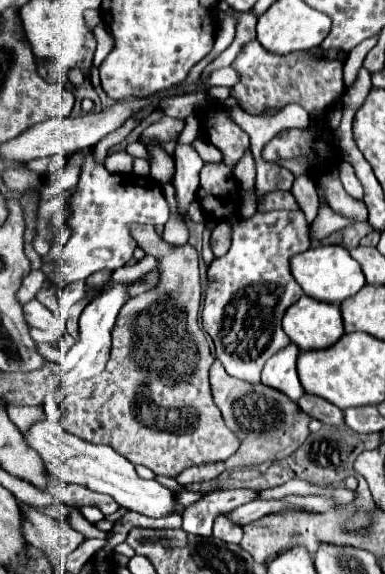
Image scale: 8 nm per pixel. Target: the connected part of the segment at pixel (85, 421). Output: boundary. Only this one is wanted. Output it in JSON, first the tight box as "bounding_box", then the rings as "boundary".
{"bounding_box":[63,226,241,478],"boundary":[[[133,226],[133,238],[145,254],[159,258],[161,284],[155,290],[139,294],[123,304],[117,314],[115,328],[111,330],[111,358],[99,376],[85,382],[83,398],[63,400],[63,428],[81,440],[111,446],[131,464],[141,464],[157,476],[175,478],[179,472],[195,464],[209,464],[229,458],[237,452],[241,442],[225,424],[211,398],[209,368],[215,358],[209,352],[205,332],[199,328],[201,278],[197,250],[189,244],[183,248],[173,248],[155,232],[153,226]]]}

